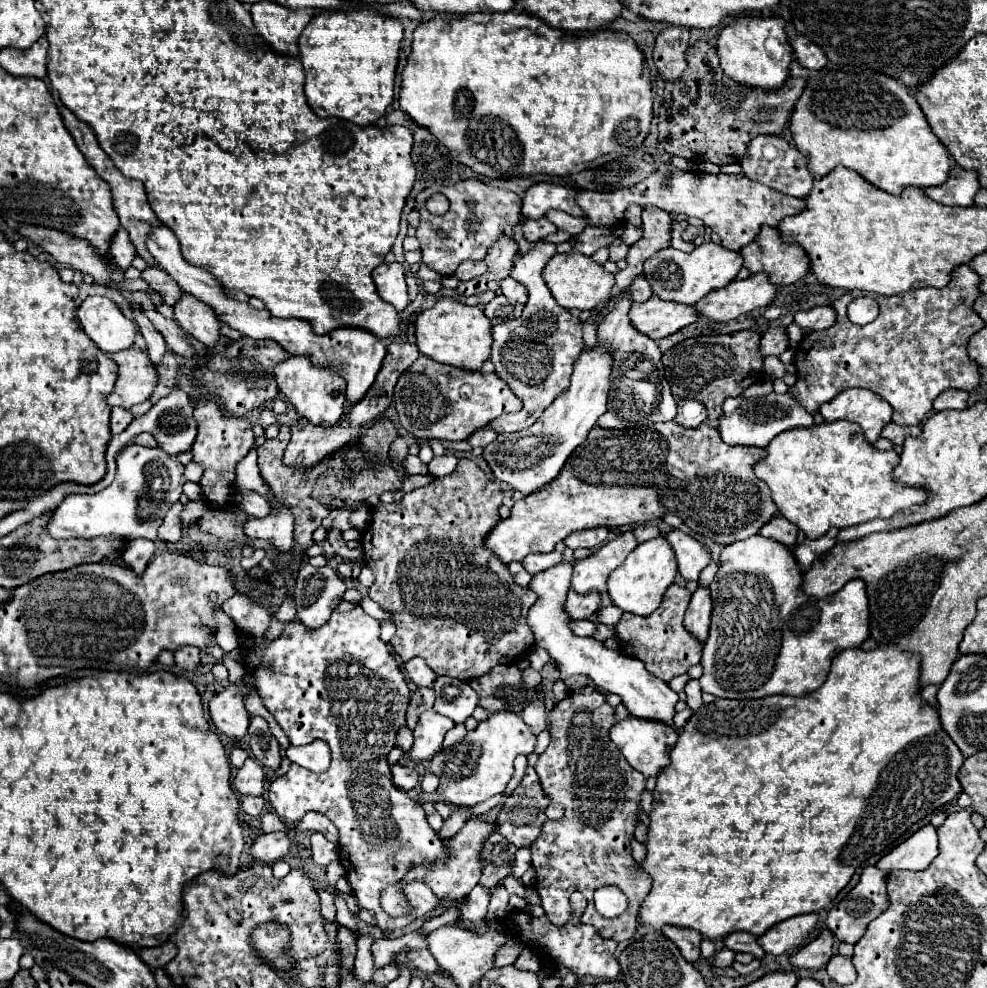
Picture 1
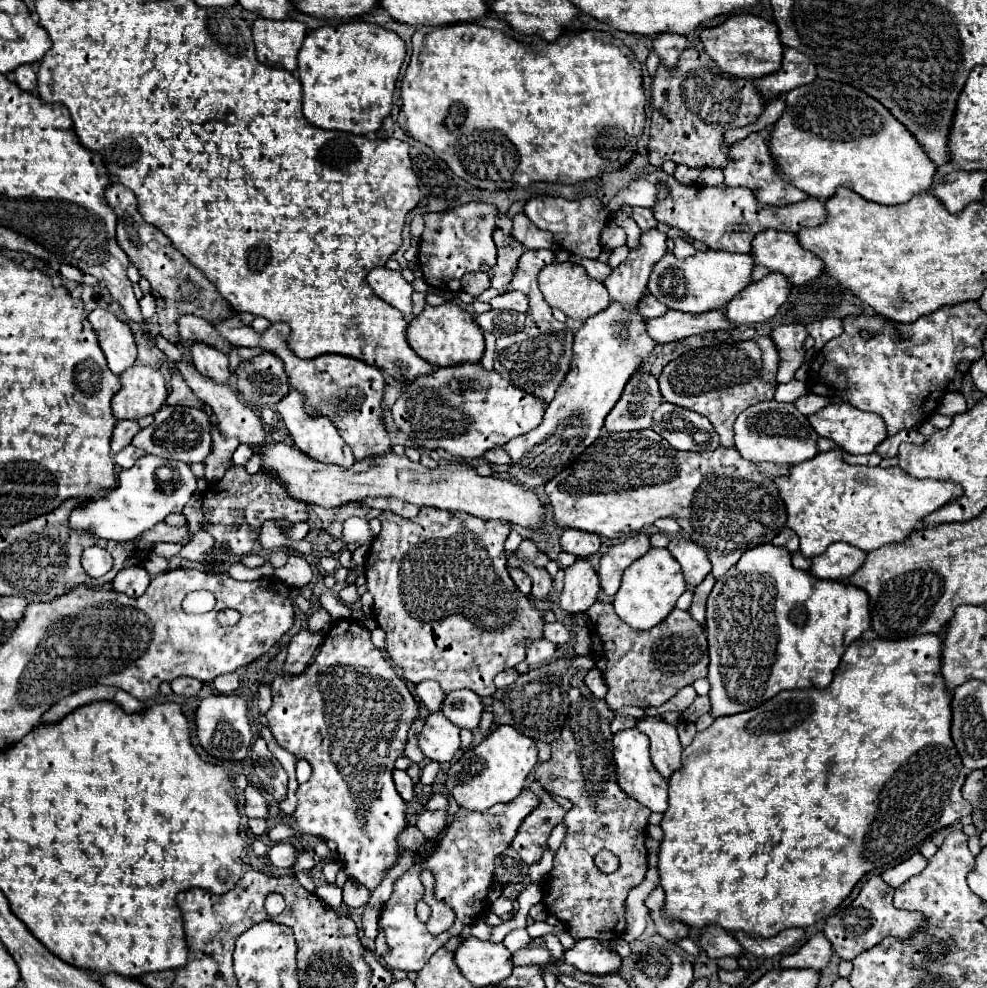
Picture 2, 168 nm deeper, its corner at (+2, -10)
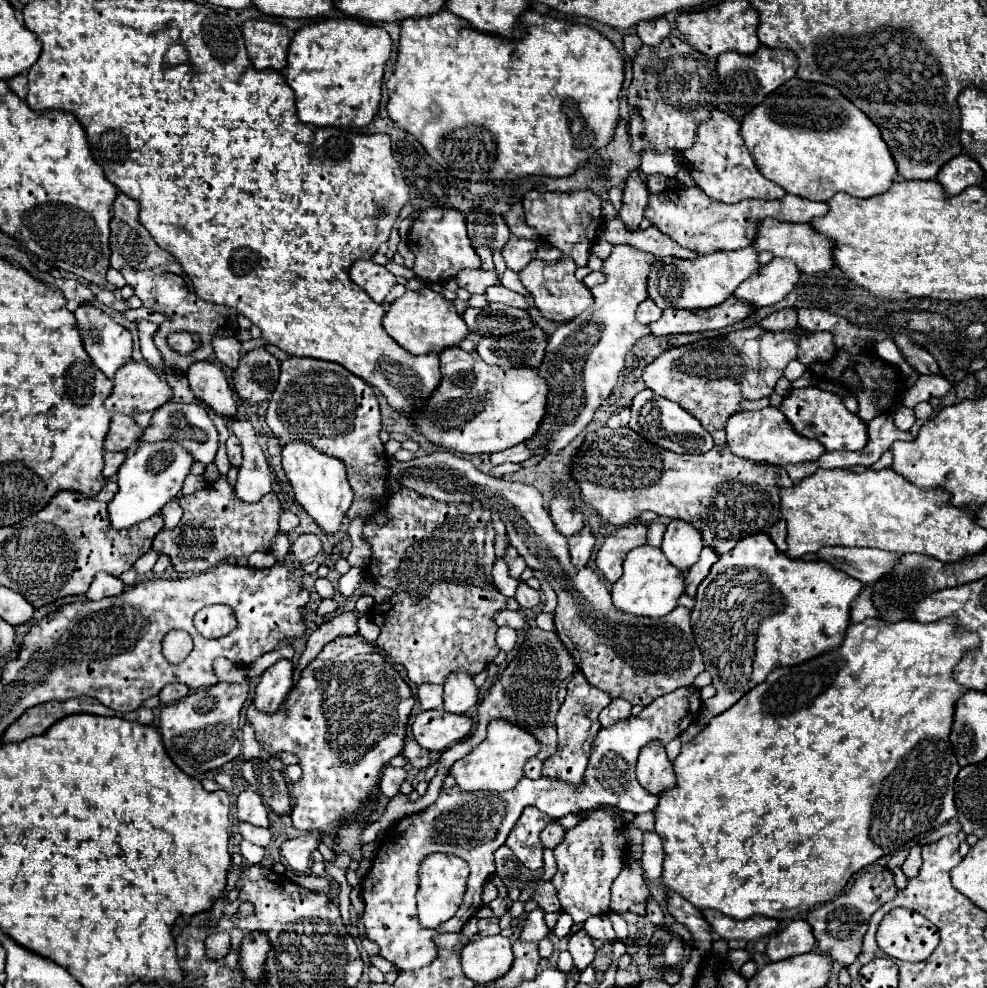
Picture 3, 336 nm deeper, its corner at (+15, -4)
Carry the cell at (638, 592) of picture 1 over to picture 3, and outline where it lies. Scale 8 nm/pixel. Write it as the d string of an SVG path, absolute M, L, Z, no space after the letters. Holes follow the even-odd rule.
M642 545L632 549L624 559L624 573L612 585L612 603L618 611L642 617L662 617L678 605L678 597L684 593L684 575L664 559L664 553L656 547Z

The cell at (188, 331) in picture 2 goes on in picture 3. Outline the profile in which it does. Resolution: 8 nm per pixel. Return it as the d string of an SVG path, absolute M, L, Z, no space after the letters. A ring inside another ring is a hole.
M216 337L212 339L214 355L220 363L234 369L240 361L240 341L236 337Z

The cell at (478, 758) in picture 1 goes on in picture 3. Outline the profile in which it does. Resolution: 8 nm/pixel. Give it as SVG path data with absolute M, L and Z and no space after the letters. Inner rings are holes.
M492 719L488 725L488 737L466 757L458 759L452 765L450 775L456 779L456 785L462 791L508 791L514 789L516 783L522 779L522 767L526 759L534 757L538 751L540 745L530 733L504 719Z

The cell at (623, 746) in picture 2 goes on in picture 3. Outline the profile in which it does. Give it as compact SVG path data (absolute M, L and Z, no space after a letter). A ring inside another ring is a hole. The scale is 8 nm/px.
M680 687L652 701L638 715L632 715L624 721L600 729L592 743L590 763L584 775L584 785L580 789L574 789L572 785L560 781L550 781L546 777L536 781L522 777L520 783L506 793L488 793L488 791L466 793L460 791L458 787L452 787L448 791L440 791L436 803L432 803L426 811L400 819L380 843L380 849L370 869L372 873L368 871L362 881L362 897L366 909L360 921L364 925L366 939L376 943L380 947L380 955L390 963L394 963L400 971L420 969L426 963L430 963L436 957L436 945L432 941L432 935L446 931L460 931L462 925L482 907L480 899L482 887L488 881L488 877L494 875L496 871L494 853L500 845L504 845L508 833L512 831L520 813L528 805L538 807L552 819L560 819L568 813L600 805L616 805L618 809L630 813L654 811L658 805L658 797L652 795L650 791L644 791L644 787L640 787L636 779L638 753L652 739L669 743L676 735L680 735L698 717L700 705L702 705L700 689ZM436 851L464 859L470 867L470 877L458 913L446 923L442 923L436 931L426 931L418 923L416 915L416 899L414 899L418 887L416 871L422 857Z

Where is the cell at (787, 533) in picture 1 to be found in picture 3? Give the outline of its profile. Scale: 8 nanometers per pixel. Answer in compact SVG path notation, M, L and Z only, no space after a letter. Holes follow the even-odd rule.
M780 519L772 529L770 529L770 539L776 543L776 547L780 549L780 551L786 551L786 523L784 523L784 519Z

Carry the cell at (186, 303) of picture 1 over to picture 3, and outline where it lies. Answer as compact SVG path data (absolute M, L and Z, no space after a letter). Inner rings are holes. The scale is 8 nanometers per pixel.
M214 361L192 363L192 367L186 371L186 377L196 399L208 403L218 415L234 417L238 413L226 375Z

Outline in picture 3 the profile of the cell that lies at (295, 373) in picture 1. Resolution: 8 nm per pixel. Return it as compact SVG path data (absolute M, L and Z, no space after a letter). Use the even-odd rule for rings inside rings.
M296 439L292 443L282 445L282 467L286 471L288 481L294 487L296 501L308 511L308 515L328 533L334 533L340 529L340 521L344 519L346 511L352 505L354 491L348 485L346 479L346 467L342 459L324 455L322 451L316 451L310 443L304 443L302 439Z

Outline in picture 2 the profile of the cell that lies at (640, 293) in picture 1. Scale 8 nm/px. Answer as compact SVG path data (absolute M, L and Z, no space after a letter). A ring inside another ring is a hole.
M645 295L645 297L641 299L641 315L643 315L645 319L663 317L667 311L669 311L669 309L667 309L667 305L659 303L653 295Z

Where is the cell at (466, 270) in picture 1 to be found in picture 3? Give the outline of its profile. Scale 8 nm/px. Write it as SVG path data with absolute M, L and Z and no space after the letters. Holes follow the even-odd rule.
M464 269L460 275L456 275L458 287L466 289L468 293L482 295L490 285L498 283L496 271L480 271L480 269Z

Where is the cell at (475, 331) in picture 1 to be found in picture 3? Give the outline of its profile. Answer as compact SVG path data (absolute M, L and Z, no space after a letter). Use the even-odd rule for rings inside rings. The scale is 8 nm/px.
M422 287L420 291L406 291L400 299L390 305L382 323L386 333L412 355L440 355L444 349L456 347L470 333L468 325L464 323L462 315L454 309L454 305L430 287Z

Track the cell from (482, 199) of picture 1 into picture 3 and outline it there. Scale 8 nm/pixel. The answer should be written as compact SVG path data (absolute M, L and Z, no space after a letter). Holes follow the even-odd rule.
M428 207L422 209L408 235L408 249L414 253L414 275L426 283L446 283L460 269L478 269L480 257L472 249L466 233L466 217L458 209Z

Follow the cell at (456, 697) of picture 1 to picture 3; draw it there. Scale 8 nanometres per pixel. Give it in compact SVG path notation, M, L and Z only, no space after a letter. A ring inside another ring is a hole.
M456 671L448 675L444 681L444 703L442 709L448 713L466 713L478 703L478 689L474 687L474 681L464 671Z

